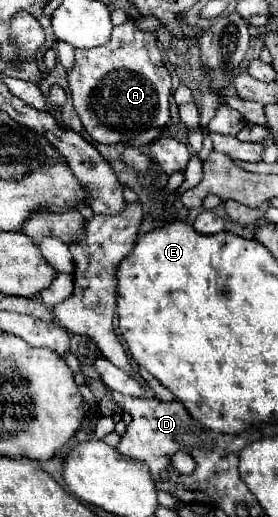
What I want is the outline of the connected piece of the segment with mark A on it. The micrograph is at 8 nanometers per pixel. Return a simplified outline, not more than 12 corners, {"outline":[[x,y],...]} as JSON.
{"outline":[[134,18],[76,50],[74,108],[96,142],[168,124],[170,72]]}

